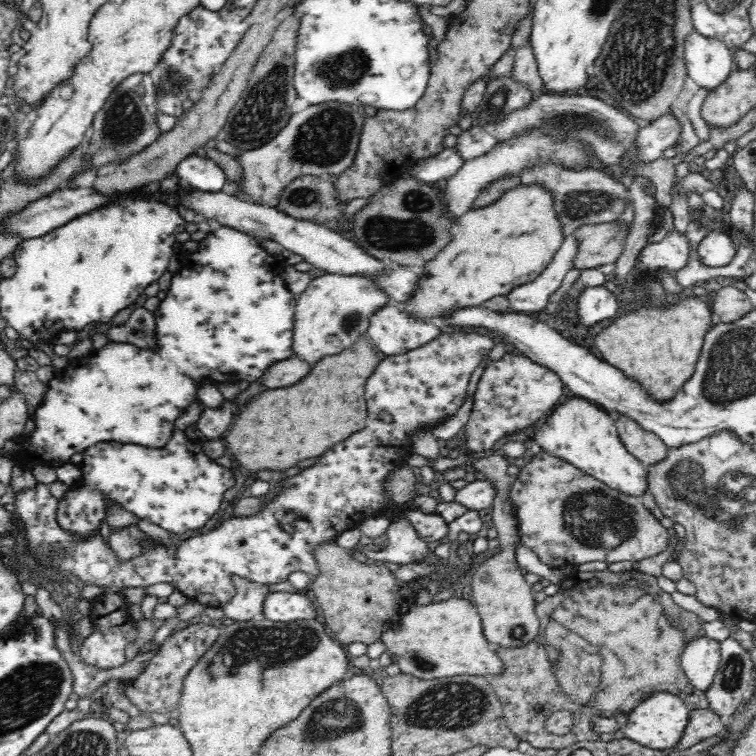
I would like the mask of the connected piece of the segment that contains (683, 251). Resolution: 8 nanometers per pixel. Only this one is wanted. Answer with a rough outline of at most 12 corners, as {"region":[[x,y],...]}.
{"region":[[672,230],[647,243],[637,258],[639,272],[685,266],[690,242]]}

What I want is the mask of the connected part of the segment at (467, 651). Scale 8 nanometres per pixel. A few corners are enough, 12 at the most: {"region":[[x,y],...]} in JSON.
{"region":[[414,604],[385,662],[432,680],[504,672],[476,605]]}

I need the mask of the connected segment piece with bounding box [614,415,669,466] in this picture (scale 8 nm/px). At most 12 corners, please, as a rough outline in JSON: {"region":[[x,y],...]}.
{"region":[[624,415],[615,426],[624,446],[644,465],[666,458],[669,446]]}

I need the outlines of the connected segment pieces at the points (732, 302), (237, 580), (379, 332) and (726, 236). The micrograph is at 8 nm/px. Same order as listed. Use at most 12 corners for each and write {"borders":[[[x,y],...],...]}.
{"borders":[[[734,285],[710,302],[716,320],[734,322],[754,310]],[[234,576],[236,594],[223,606],[236,622],[263,612],[269,585]],[[397,305],[369,316],[381,357],[428,344],[442,330]],[[712,231],[697,252],[706,266],[724,266],[736,249],[730,232]]]}

